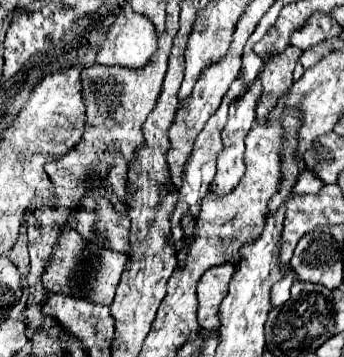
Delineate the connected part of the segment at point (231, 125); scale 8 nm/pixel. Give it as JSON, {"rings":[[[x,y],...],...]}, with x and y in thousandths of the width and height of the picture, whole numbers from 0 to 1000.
{"rings":[[[738,221],[727,255],[703,277],[680,283],[680,294],[669,294],[663,339],[657,339],[657,356],[645,367],[645,401],[651,401],[651,412],[634,429],[634,445],[628,445],[628,490],[622,490],[622,507],[610,513],[610,535],[628,541],[628,546],[669,541],[692,518],[692,507],[703,501],[703,485],[715,473],[709,468],[709,389],[715,389],[715,378],[727,373],[727,361],[733,361],[733,350],[744,339],[738,322],[744,322],[744,289],[750,289],[756,266],[762,266],[762,232],[750,221]]]}

